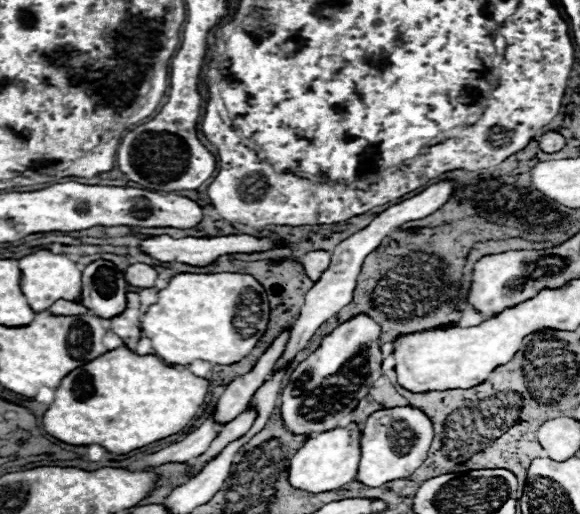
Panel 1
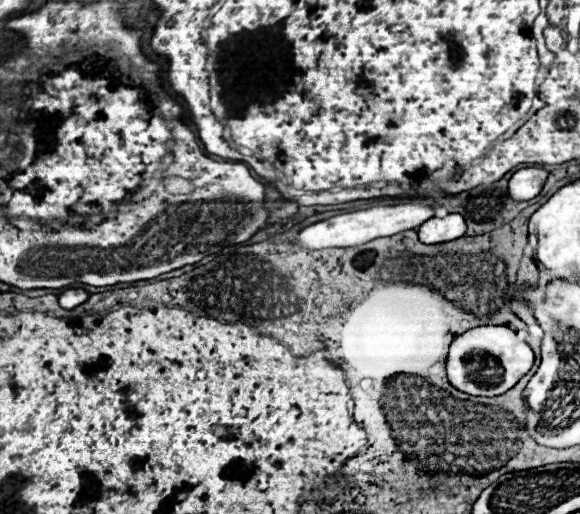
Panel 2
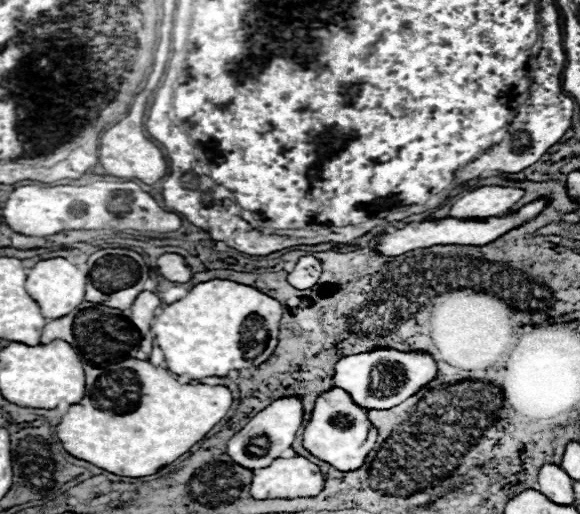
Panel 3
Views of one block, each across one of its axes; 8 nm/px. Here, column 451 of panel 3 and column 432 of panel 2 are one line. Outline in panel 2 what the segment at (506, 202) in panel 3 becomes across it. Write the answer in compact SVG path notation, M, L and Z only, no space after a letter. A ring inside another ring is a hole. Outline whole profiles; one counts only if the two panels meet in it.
M412 200L412 202L406 202L406 204L396 204L396 206L374 206L374 208L368 208L368 210L340 214L340 216L310 224L310 226L306 226L306 228L302 228L298 232L294 244L300 246L300 248L308 248L308 250L360 246L360 244L366 244L366 242L376 240L376 238L386 238L386 236L394 236L398 232L414 230L424 220L428 220L432 216L434 216L434 208L432 206L424 206L418 200Z

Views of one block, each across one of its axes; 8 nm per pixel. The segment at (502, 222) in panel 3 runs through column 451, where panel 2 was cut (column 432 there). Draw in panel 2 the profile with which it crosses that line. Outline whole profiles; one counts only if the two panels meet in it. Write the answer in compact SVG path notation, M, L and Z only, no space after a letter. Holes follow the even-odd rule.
M446 214L442 218L432 218L426 220L418 228L418 238L424 244L444 244L458 240L466 234L466 222L460 214Z

